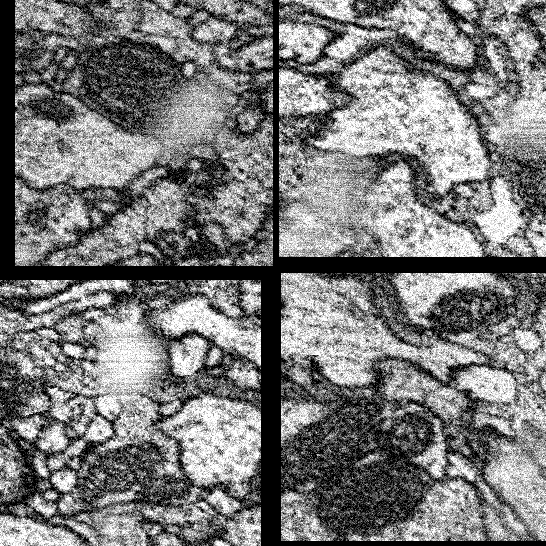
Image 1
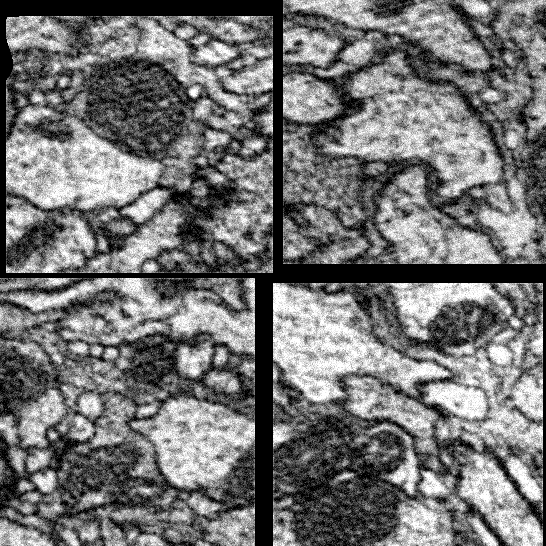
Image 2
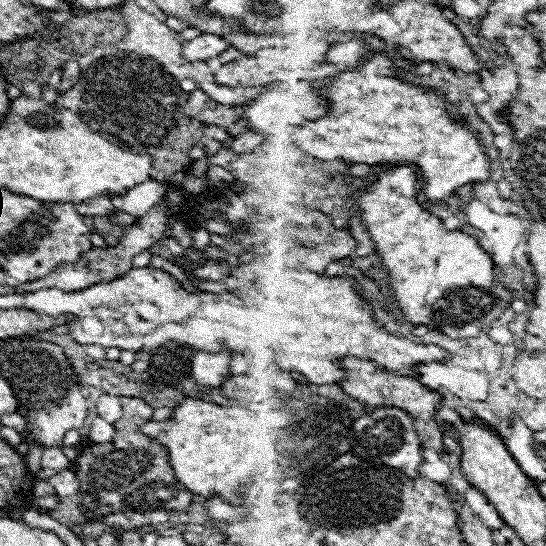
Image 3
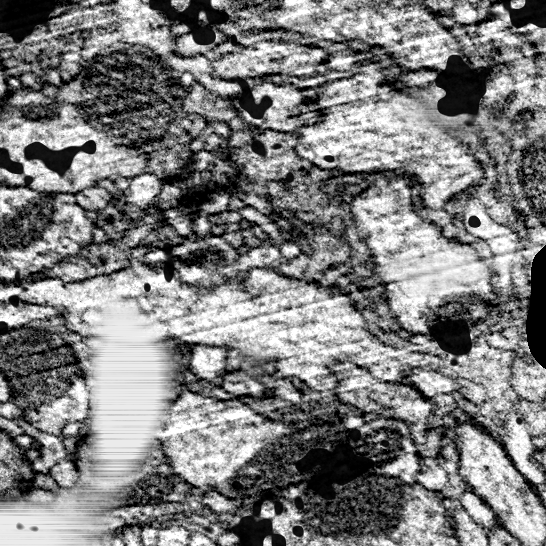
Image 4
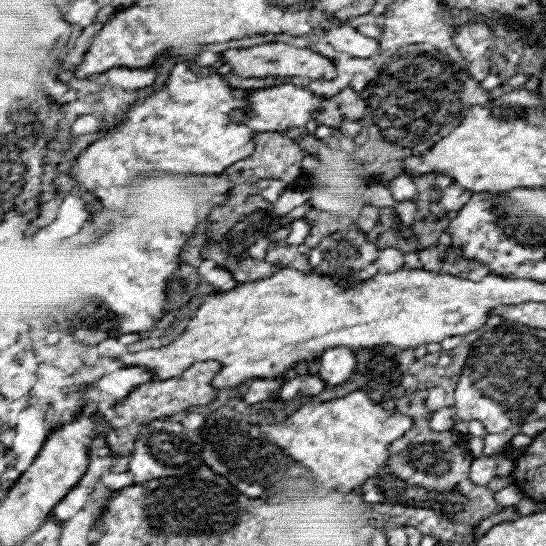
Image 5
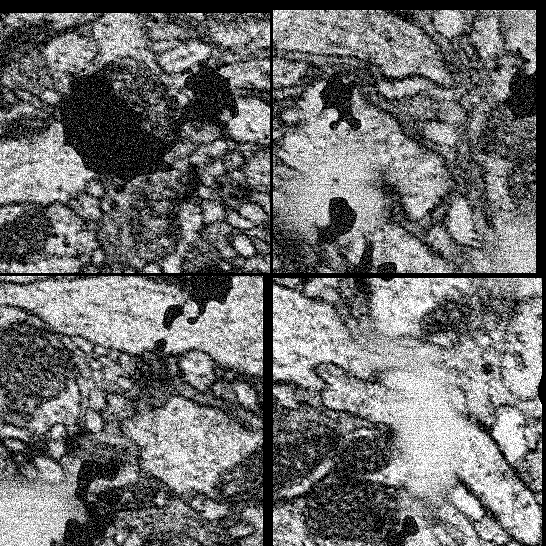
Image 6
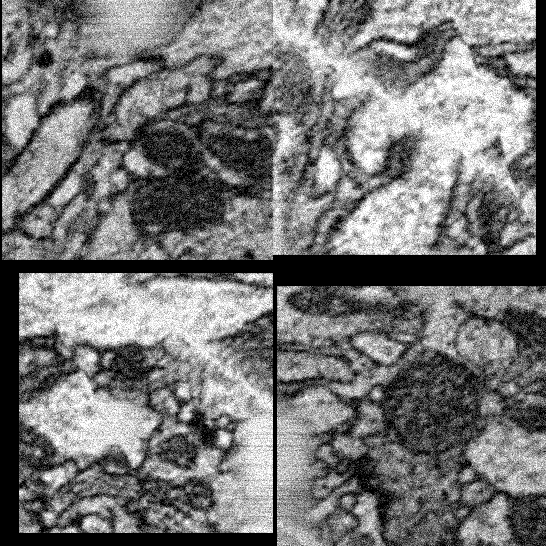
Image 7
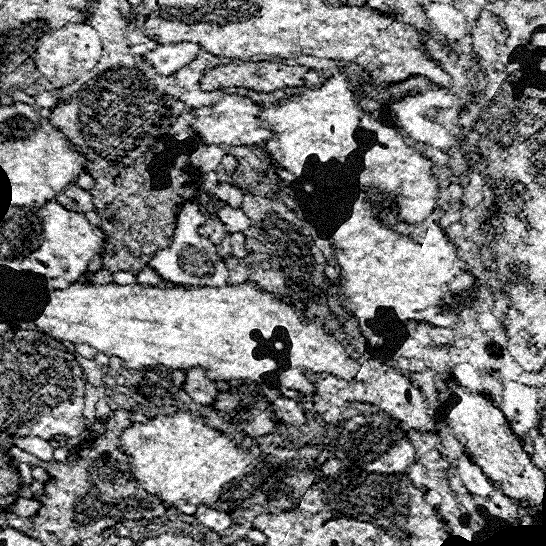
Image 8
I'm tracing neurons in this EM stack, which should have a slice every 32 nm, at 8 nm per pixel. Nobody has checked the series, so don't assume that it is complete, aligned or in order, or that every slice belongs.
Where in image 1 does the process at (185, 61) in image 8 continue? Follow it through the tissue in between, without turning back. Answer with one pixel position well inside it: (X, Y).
(214, 31)

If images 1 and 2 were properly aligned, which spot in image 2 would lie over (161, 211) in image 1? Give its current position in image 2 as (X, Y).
(166, 232)

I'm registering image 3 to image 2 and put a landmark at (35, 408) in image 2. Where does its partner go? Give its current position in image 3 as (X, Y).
(53, 411)

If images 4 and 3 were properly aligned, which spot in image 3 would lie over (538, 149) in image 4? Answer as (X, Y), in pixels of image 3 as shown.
(538, 141)

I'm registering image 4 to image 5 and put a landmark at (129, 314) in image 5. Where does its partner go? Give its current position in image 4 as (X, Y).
(416, 314)

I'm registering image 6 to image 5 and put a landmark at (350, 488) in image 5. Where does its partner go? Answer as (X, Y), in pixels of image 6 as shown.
(184, 491)

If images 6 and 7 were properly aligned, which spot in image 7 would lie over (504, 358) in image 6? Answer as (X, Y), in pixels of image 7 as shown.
(25, 50)

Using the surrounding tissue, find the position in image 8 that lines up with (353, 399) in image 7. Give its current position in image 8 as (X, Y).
(202, 108)

